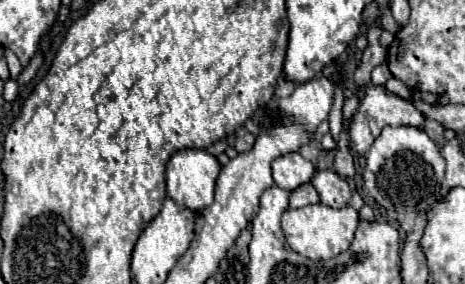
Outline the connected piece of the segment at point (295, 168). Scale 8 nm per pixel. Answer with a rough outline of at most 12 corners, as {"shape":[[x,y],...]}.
{"shape":[[298,152],[272,164],[276,186],[288,192],[310,182],[314,164]]}

